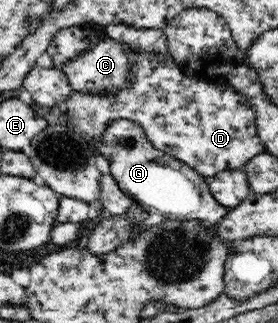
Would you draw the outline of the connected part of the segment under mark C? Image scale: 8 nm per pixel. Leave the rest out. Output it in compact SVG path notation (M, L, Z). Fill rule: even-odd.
M105 38L85 54L60 67L72 86L72 92L121 90L129 83L129 59L119 41Z

